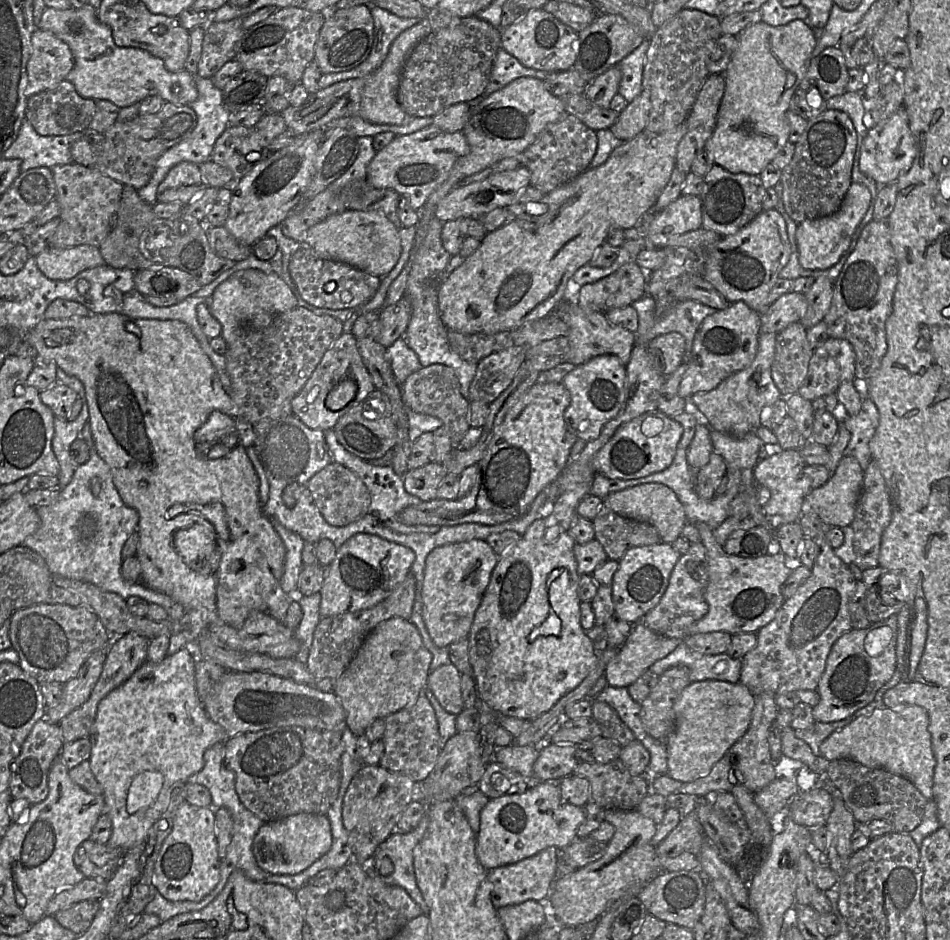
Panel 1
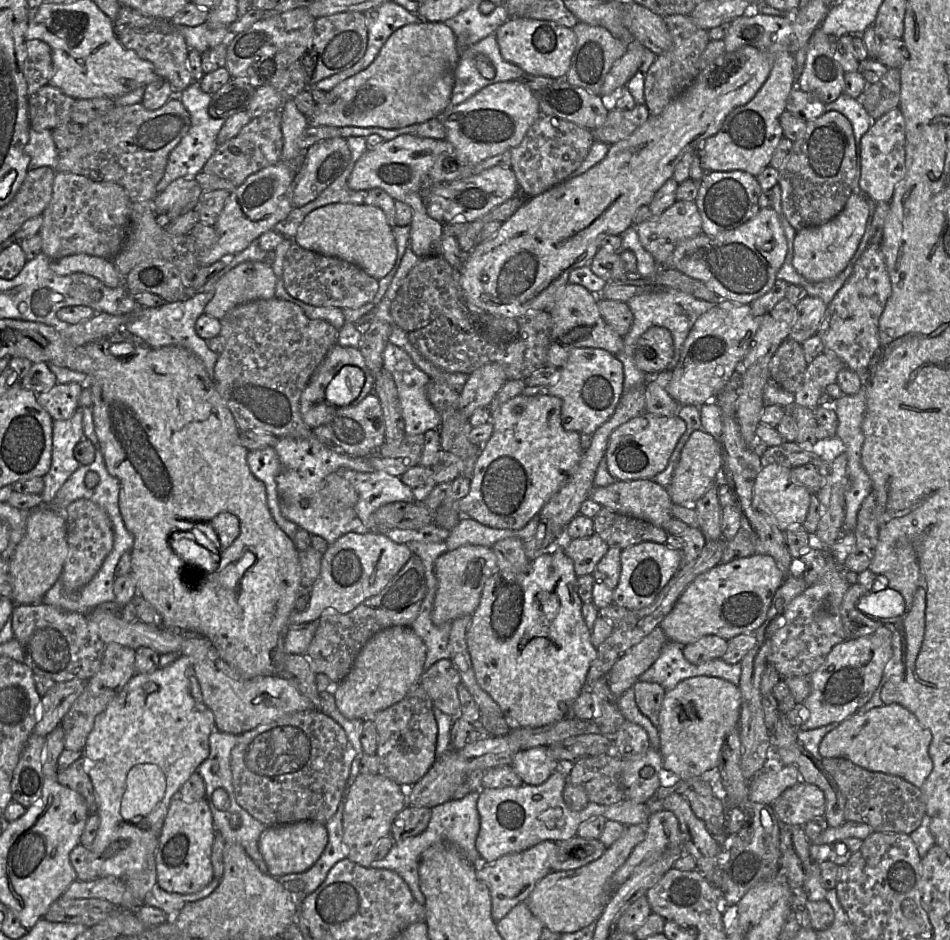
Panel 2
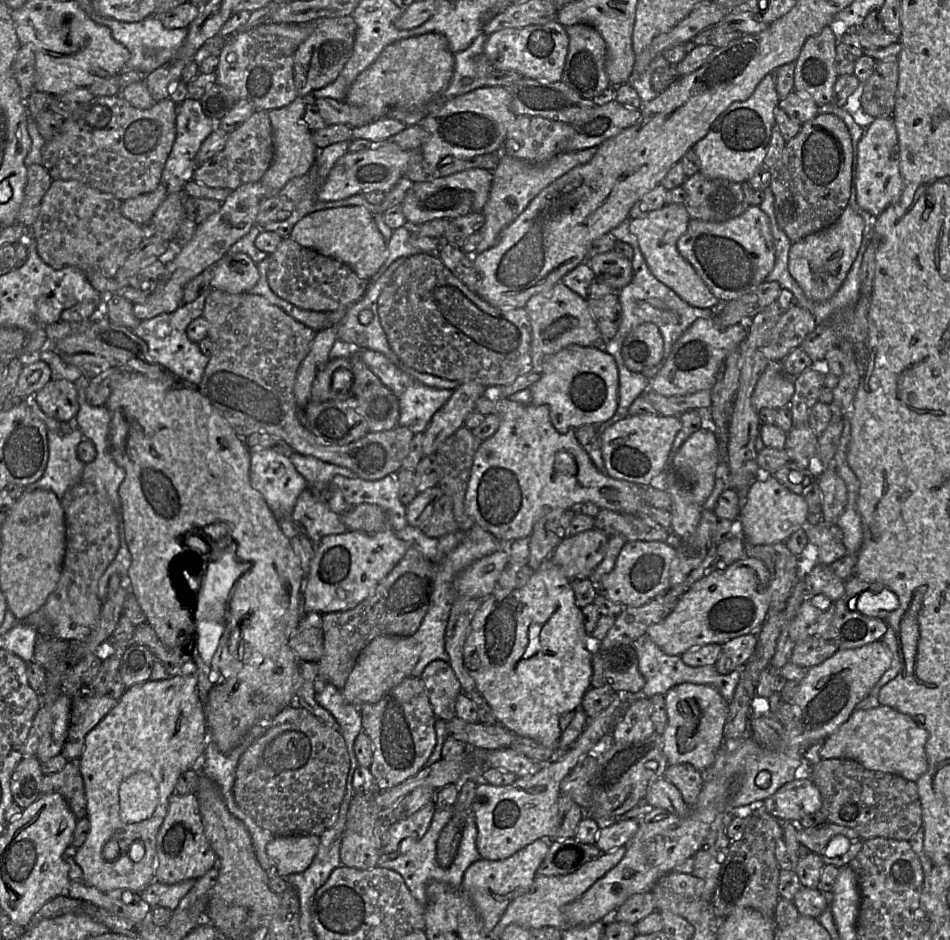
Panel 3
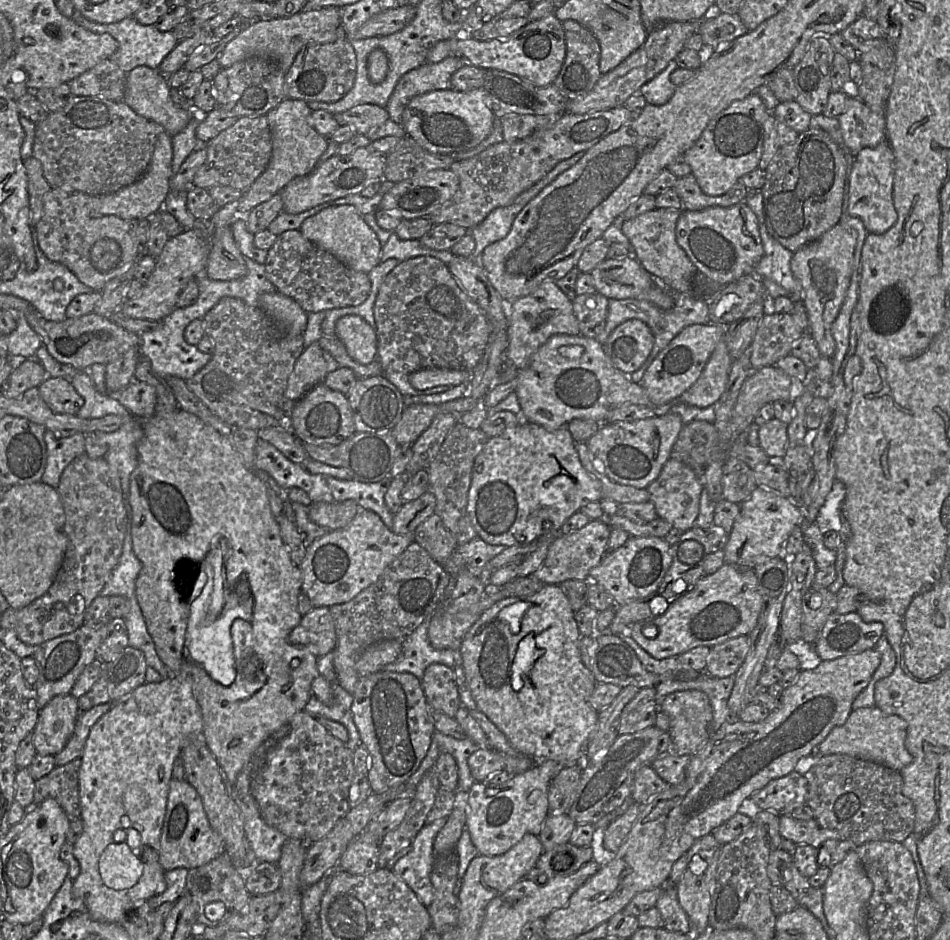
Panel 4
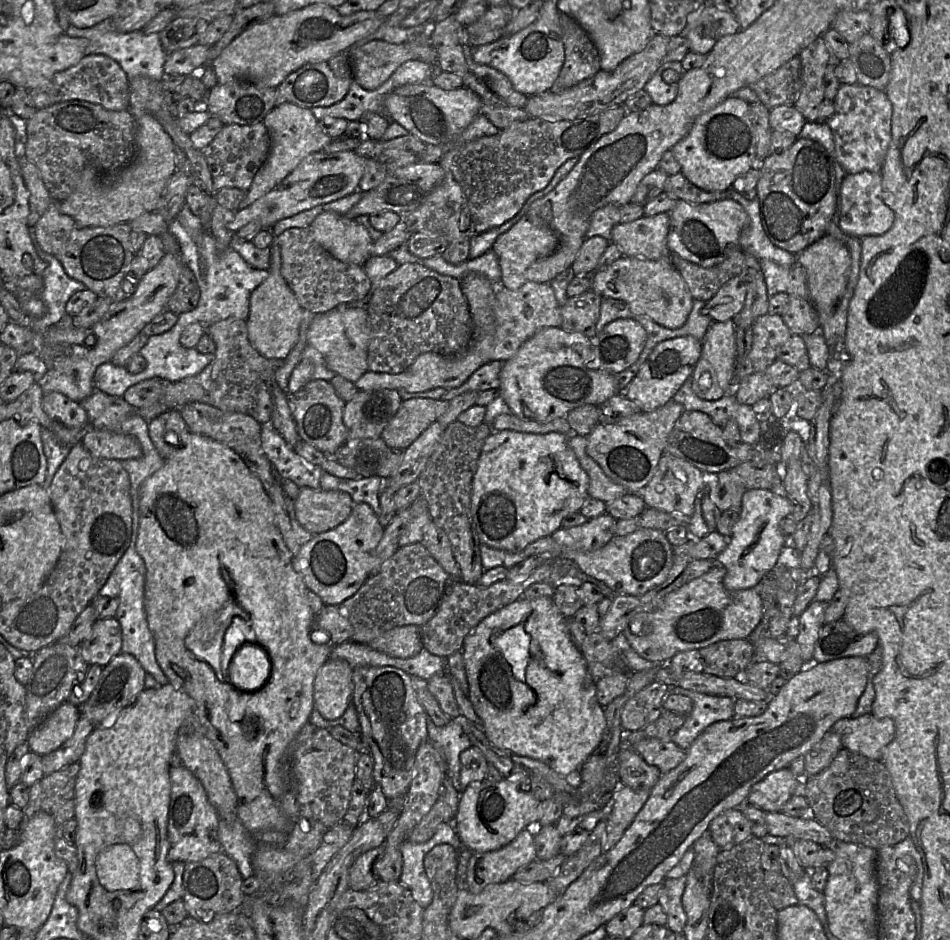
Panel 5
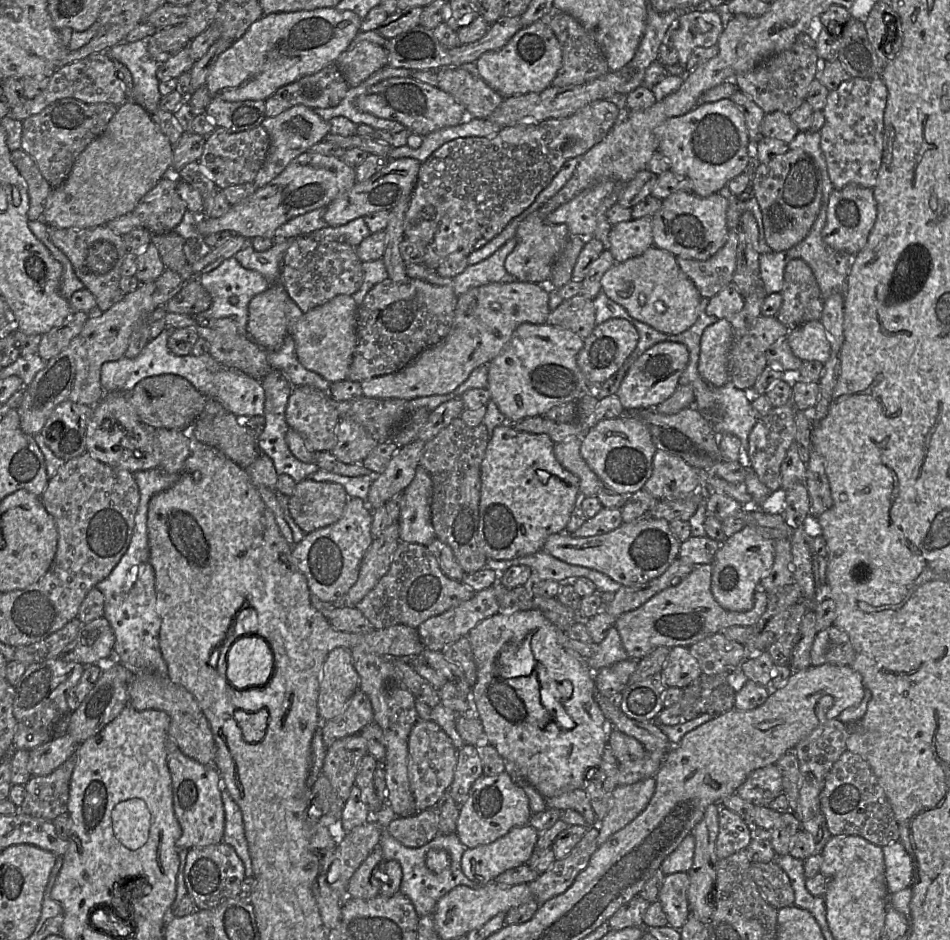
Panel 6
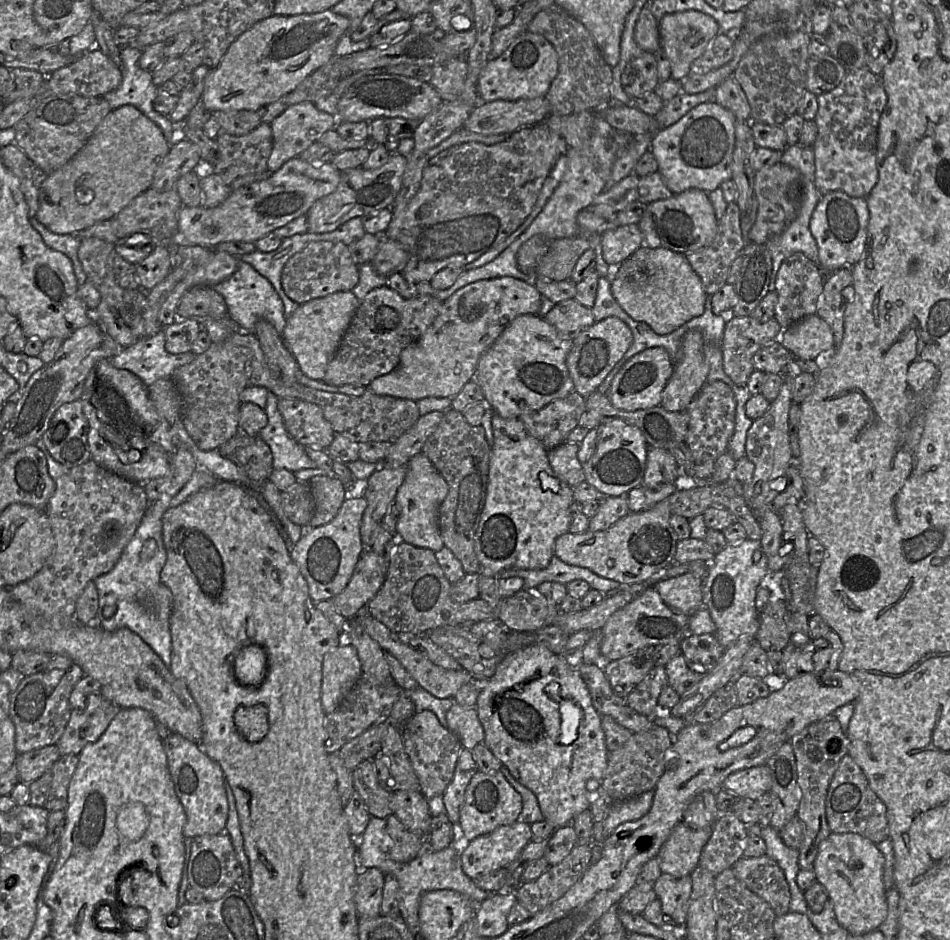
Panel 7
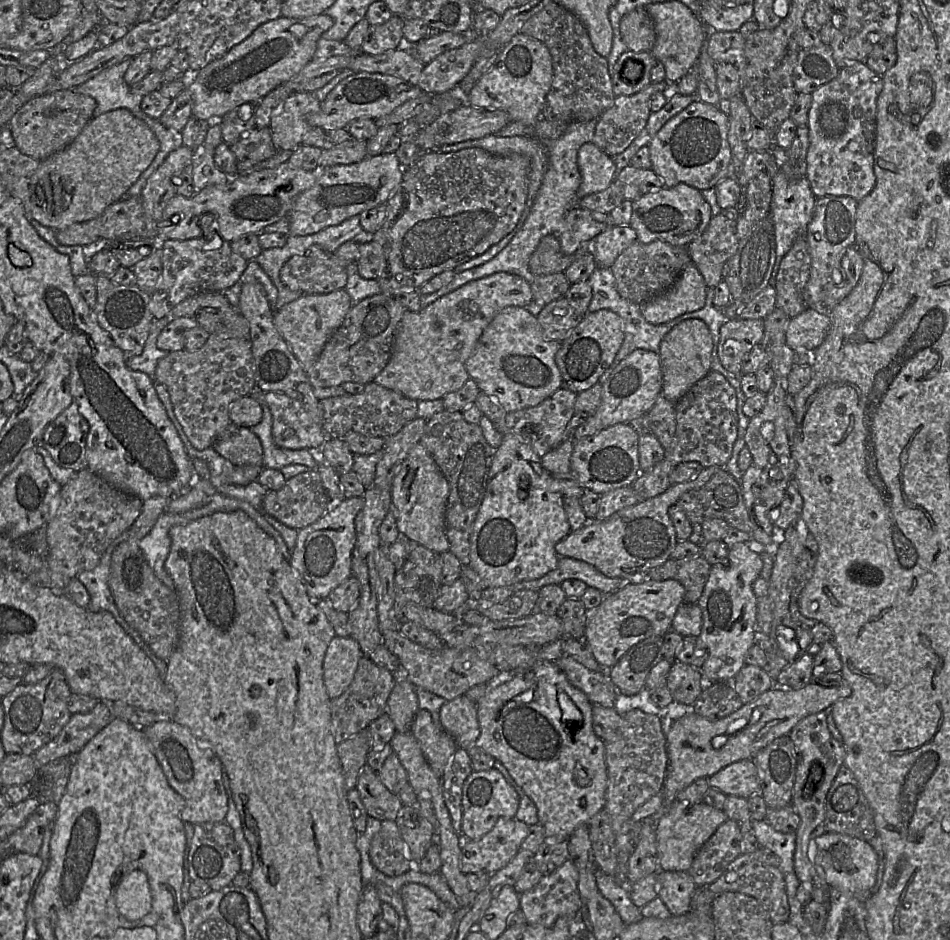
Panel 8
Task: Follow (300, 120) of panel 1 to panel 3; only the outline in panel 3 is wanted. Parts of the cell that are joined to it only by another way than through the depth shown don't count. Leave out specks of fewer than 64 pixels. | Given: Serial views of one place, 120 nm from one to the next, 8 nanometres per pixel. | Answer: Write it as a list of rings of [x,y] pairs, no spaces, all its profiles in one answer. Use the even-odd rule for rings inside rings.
[[[439,33],[404,38],[386,46],[374,63],[361,72],[349,87],[345,102],[366,107],[373,120],[386,117],[391,108],[418,109],[443,93],[454,73],[454,54]]]

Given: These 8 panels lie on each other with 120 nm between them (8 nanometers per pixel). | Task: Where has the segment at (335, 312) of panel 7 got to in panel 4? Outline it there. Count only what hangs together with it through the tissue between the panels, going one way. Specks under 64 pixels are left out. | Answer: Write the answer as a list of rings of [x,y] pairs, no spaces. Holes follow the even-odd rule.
[[[341,317],[336,323],[335,333],[354,361],[366,365],[377,359],[376,332],[362,317]]]

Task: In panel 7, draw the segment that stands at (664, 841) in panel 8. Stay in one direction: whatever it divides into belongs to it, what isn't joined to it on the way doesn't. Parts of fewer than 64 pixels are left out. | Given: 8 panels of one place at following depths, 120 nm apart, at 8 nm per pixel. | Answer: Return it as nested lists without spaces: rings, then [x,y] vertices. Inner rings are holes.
[[[684,821],[678,823],[657,855],[662,873],[678,878],[690,875],[699,866],[702,849],[712,831],[713,826],[692,829]]]

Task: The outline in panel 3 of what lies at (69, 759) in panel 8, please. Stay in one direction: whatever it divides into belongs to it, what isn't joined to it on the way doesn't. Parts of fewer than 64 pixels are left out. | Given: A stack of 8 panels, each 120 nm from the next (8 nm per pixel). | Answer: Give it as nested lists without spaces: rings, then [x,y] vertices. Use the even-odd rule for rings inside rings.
[[[80,759],[68,761],[60,772],[44,775],[40,792],[41,795],[60,794],[78,820],[87,817],[87,798],[80,769]]]

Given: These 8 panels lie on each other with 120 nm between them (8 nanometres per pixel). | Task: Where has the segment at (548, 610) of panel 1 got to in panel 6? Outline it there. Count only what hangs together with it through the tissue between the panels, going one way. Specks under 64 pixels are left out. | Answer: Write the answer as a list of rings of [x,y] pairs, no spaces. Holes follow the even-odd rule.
[[[538,610],[518,611],[512,614],[494,614],[471,629],[467,637],[477,667],[477,680],[472,687],[472,707],[474,707],[475,713],[477,711],[478,718],[482,722],[484,740],[495,747],[505,762],[516,765],[522,777],[544,798],[557,797],[567,792],[583,788],[586,772],[601,763],[604,749],[608,745],[609,736],[607,720],[594,698],[594,672],[586,663],[587,659],[582,658],[580,654],[569,651],[560,645],[558,641],[558,628]]]

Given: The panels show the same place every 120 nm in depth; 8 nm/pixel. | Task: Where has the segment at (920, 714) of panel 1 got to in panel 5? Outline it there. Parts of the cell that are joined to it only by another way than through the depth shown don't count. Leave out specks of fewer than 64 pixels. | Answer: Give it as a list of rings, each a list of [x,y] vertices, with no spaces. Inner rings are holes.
[[[872,713],[836,721],[831,730],[841,737],[842,746],[872,760],[880,760],[884,748],[895,737],[895,723],[891,718],[877,718]]]

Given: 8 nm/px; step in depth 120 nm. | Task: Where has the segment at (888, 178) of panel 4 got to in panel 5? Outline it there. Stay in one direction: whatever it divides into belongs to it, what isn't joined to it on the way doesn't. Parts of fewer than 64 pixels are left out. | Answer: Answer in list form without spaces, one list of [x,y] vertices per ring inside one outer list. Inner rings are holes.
[[[862,171],[846,174],[840,185],[841,211],[839,227],[846,235],[863,238],[886,233],[894,222],[894,212],[882,199],[882,176],[880,172]]]

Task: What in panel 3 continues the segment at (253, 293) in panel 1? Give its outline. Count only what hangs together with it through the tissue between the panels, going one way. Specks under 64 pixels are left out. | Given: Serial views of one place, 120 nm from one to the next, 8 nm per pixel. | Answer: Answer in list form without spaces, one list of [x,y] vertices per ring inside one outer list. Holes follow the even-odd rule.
[[[228,252],[212,266],[210,287],[232,294],[246,293],[259,277],[257,265],[247,254]]]

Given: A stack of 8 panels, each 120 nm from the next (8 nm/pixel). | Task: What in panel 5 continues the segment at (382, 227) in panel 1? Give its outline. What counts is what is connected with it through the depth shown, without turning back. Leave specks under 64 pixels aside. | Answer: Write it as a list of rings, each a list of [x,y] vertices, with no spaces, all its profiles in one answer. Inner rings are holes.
[[[323,212],[308,231],[315,242],[343,263],[363,266],[371,257],[374,242],[367,229],[355,219],[336,212]]]

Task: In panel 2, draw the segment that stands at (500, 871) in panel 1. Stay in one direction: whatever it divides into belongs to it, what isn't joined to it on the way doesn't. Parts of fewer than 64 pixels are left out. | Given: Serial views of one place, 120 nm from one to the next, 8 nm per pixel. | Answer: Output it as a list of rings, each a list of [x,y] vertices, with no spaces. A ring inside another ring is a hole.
[[[545,840],[519,853],[507,854],[496,861],[476,865],[476,876],[489,889],[492,903],[492,918],[495,922],[502,919],[519,903],[523,903],[536,887],[537,883],[551,872],[557,843]]]

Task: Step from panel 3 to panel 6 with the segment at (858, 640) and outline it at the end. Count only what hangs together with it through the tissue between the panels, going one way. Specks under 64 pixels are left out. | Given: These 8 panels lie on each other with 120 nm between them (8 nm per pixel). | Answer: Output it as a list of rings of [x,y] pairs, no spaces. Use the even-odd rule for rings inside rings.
[[[834,625],[819,631],[811,650],[811,665],[849,665],[853,662],[855,650],[848,634]]]

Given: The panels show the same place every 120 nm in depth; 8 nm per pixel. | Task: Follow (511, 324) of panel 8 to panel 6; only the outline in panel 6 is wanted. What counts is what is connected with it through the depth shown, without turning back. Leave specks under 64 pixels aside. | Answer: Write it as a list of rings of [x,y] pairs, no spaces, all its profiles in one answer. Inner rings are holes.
[[[522,323],[515,329],[501,353],[487,364],[487,389],[491,400],[507,418],[507,423],[512,424],[525,418],[542,416],[553,407],[577,401],[590,391],[591,387],[577,365],[577,355],[583,345],[584,340],[576,333],[548,323]]]

